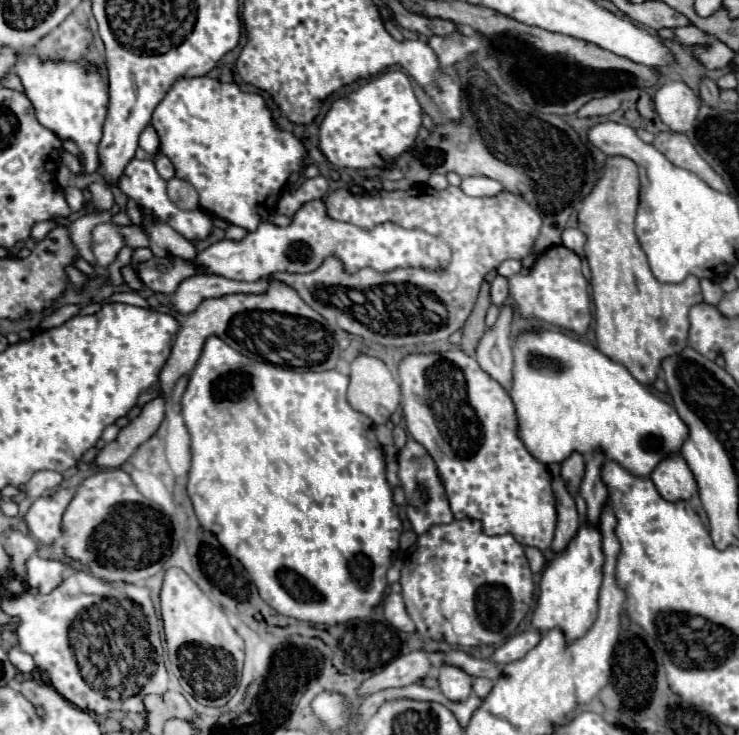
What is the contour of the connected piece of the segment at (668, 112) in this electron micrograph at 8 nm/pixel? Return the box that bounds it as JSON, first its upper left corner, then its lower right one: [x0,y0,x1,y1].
[653,81,699,133]

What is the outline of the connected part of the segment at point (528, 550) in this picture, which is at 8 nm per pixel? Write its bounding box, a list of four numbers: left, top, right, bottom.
[525,547,545,573]

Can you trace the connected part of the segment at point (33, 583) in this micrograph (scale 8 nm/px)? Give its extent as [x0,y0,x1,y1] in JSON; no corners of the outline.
[27,557,71,593]

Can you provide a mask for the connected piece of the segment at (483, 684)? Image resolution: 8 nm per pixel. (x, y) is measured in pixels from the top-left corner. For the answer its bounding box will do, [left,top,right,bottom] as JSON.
[473,677,493,697]

